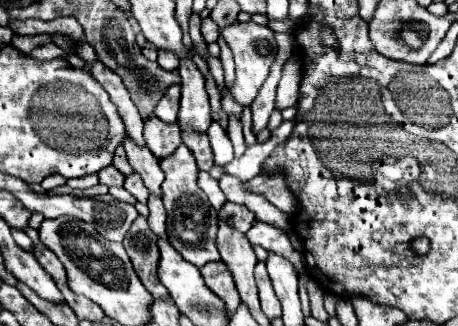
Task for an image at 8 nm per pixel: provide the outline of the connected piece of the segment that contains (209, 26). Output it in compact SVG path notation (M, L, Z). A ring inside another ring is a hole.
M208 16L208 18L204 18L202 20L202 36L204 36L204 42L206 44L210 44L210 42L216 42L218 40L218 26L216 26L216 22Z

